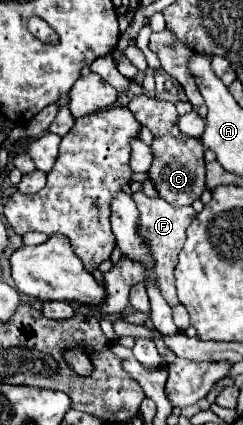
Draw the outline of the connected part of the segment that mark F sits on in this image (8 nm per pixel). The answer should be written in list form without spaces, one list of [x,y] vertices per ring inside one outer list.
[[[134,192],[132,200],[136,202],[136,208],[140,212],[138,214],[138,232],[144,238],[144,242],[150,246],[150,254],[154,258],[154,274],[156,274],[156,282],[158,282],[156,286],[162,292],[164,300],[170,306],[176,306],[178,296],[176,296],[176,288],[174,288],[174,266],[178,260],[178,252],[186,240],[186,228],[192,224],[196,210],[192,206],[176,208],[162,198],[148,198],[142,192]]]

